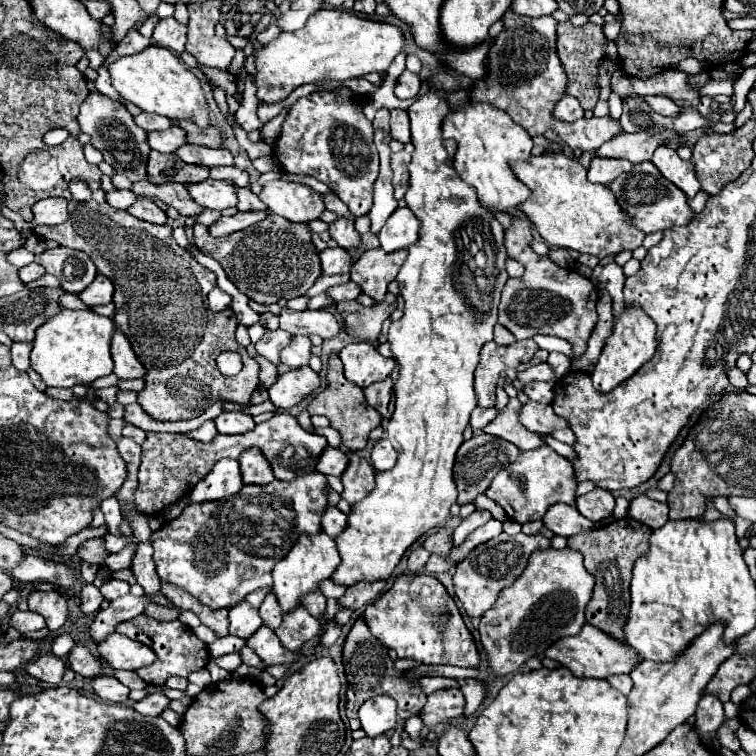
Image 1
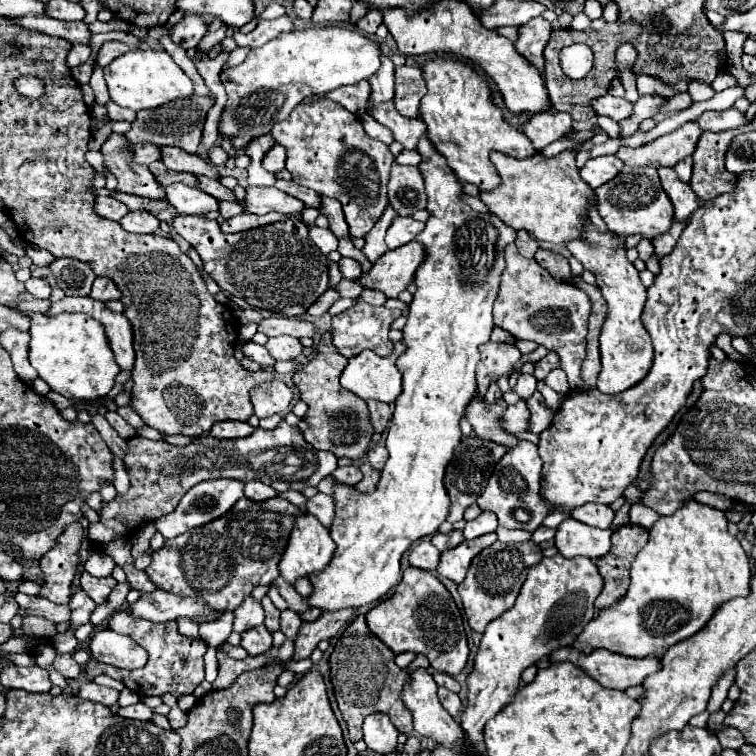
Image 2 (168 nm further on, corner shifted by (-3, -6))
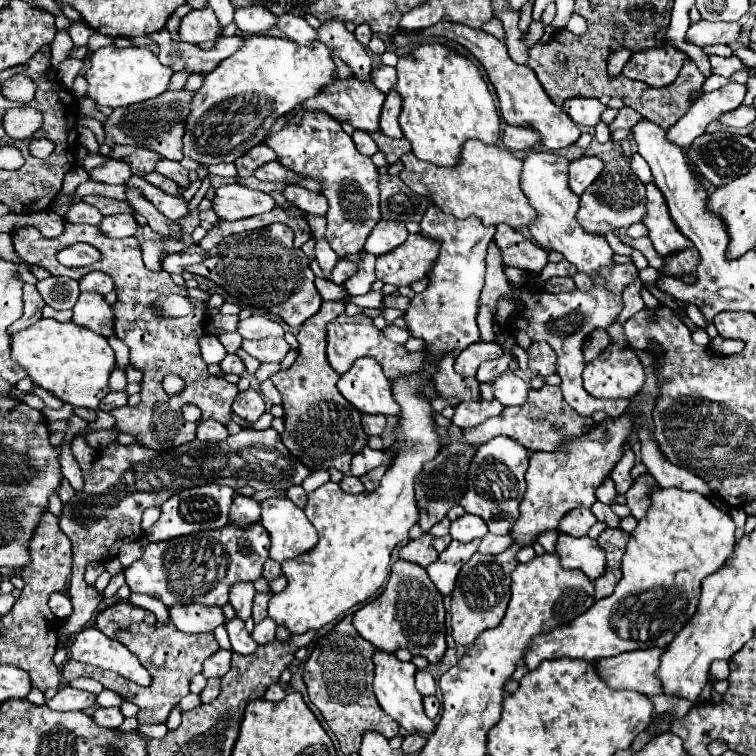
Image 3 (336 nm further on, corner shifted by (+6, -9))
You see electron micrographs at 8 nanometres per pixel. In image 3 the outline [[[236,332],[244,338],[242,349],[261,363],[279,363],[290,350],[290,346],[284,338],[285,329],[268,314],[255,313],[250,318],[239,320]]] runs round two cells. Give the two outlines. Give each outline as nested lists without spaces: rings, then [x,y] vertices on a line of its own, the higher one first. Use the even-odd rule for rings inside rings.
[[[255,313],[250,318],[239,320],[236,332],[244,339],[261,339],[268,337],[280,338],[285,336],[285,329],[277,320],[268,314]]]
[[[284,337],[244,339],[242,349],[261,363],[279,363],[290,350]]]

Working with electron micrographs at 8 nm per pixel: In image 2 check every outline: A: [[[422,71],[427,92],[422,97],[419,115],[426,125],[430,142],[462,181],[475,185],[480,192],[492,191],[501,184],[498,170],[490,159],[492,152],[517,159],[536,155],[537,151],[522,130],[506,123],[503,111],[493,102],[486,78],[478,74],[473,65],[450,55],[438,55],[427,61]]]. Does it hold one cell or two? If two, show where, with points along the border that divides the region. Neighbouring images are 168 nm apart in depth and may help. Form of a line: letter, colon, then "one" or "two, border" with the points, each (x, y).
A: one

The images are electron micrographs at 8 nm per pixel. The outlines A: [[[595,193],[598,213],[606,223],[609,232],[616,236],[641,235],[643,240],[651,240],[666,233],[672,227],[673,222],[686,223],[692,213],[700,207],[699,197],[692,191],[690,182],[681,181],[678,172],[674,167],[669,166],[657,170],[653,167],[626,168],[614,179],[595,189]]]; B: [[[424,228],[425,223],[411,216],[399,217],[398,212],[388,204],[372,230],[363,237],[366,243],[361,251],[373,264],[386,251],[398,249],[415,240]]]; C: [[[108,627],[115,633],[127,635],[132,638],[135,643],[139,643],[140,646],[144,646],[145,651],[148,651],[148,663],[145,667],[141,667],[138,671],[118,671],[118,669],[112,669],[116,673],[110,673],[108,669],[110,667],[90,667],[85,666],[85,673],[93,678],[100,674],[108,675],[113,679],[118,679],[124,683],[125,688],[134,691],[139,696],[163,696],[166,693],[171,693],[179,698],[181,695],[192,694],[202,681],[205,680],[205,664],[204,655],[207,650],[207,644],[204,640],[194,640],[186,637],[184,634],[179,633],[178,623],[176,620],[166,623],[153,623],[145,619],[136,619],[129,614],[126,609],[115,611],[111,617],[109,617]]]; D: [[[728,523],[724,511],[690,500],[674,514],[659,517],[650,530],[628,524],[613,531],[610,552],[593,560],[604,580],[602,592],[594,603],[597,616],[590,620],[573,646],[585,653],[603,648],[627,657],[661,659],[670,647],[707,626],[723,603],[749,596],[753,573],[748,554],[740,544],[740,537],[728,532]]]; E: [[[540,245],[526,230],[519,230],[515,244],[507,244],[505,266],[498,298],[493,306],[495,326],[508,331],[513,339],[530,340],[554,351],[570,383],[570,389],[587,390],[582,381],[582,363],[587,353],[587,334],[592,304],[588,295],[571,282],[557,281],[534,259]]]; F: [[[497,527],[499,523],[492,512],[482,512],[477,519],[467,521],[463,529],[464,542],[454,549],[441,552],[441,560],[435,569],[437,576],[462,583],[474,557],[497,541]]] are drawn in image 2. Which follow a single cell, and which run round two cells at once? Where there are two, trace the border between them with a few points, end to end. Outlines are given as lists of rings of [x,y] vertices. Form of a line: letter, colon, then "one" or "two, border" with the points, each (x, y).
A: two, border (657, 170), (662, 190), (669, 198), (670, 204), (673, 207), (673, 221)
B: two, border (398, 217), (385, 230), (384, 242), (388, 249)
C: one
D: two, border (649, 530), (645, 545), (630, 565), (629, 582), (624, 596), (597, 612)
E: two, border (515, 244), (514, 246), (521, 254), (532, 258)
F: two, border (494, 532), (487, 532), (465, 540)

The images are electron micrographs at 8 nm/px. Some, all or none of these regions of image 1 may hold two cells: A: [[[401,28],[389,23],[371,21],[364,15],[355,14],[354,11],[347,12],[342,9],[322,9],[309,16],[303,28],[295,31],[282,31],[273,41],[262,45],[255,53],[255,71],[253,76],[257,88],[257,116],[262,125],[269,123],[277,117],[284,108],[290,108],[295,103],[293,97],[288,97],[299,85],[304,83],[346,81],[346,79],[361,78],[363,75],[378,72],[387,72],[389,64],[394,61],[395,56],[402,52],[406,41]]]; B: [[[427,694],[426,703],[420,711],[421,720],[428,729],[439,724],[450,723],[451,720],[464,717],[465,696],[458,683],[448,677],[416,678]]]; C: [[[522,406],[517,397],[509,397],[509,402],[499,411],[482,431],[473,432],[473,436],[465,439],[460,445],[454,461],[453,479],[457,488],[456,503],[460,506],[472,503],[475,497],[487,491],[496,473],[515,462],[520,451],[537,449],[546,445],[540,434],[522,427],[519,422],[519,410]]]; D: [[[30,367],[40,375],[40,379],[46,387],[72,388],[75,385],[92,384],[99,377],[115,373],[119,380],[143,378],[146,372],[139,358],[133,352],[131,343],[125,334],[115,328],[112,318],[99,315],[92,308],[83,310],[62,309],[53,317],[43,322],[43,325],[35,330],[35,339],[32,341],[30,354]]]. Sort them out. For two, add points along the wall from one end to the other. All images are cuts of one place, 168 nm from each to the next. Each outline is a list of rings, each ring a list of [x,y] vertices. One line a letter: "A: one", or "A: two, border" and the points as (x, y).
A: two, border (287, 97), (278, 103), (259, 104)
B: two, border (457, 687), (439, 688), (427, 696)
C: two, border (481, 431), (508, 440), (520, 450)
D: two, border (114, 327), (110, 337), (109, 349), (113, 372)

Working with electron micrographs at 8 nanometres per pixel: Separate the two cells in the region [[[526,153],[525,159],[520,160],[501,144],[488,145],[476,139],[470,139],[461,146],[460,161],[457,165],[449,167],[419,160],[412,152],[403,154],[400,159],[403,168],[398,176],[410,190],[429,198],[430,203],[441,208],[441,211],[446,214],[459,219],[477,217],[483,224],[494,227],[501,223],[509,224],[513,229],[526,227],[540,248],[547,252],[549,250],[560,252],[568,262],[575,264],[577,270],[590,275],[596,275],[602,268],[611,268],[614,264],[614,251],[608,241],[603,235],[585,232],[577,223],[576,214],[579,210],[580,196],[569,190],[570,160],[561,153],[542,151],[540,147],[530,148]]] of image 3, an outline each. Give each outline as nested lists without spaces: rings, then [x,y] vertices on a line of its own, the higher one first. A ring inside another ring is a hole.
[[[476,139],[461,146],[457,165],[444,167],[419,160],[412,152],[401,156],[403,168],[399,178],[410,190],[429,198],[430,203],[459,219],[477,217],[486,225],[509,224],[513,229],[527,227],[535,217],[528,198],[520,187],[523,160],[516,158],[501,144],[488,145]]]
[[[540,147],[530,148],[526,153],[520,174],[520,187],[536,214],[526,227],[535,238],[536,244],[547,252],[549,250],[560,252],[568,262],[575,264],[577,270],[590,275],[596,275],[602,268],[611,268],[614,264],[614,251],[608,241],[603,235],[585,232],[577,223],[580,196],[569,190],[570,160],[561,153],[542,151]]]

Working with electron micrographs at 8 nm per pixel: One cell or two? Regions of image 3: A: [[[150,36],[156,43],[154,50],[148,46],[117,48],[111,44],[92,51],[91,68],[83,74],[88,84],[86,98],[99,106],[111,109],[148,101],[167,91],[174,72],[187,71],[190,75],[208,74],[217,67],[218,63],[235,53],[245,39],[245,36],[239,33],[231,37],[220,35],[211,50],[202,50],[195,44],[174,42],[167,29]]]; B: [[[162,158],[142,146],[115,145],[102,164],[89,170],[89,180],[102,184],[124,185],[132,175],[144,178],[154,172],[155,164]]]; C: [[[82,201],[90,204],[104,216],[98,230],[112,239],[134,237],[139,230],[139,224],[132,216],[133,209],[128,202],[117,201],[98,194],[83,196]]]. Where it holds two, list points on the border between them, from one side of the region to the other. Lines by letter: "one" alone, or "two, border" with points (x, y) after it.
A: two, border (154, 49), (156, 57), (173, 72)
B: two, border (108, 158), (121, 159), (129, 166), (132, 174)
C: two, border (131, 214), (121, 212), (104, 216)

